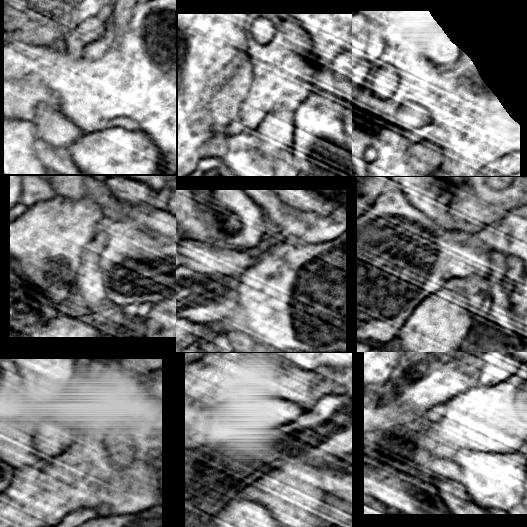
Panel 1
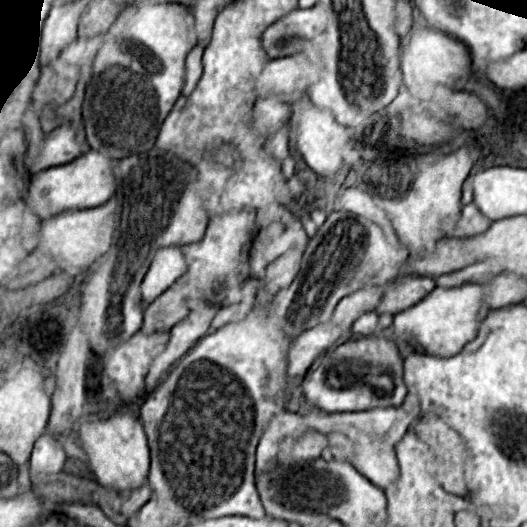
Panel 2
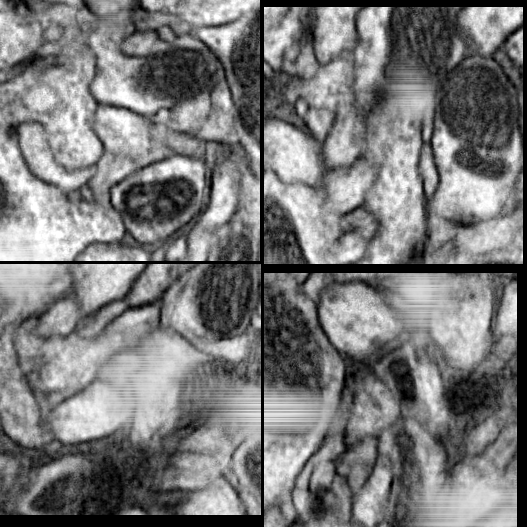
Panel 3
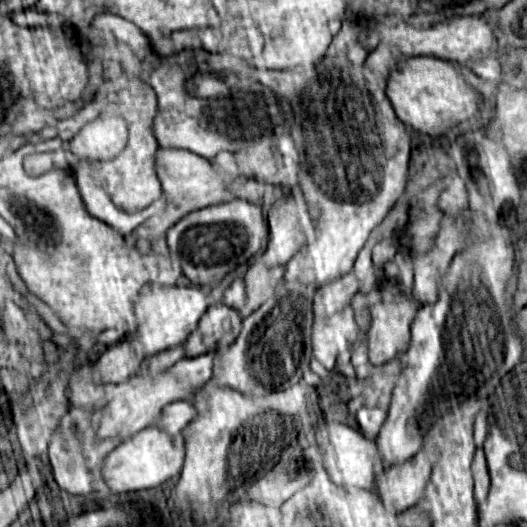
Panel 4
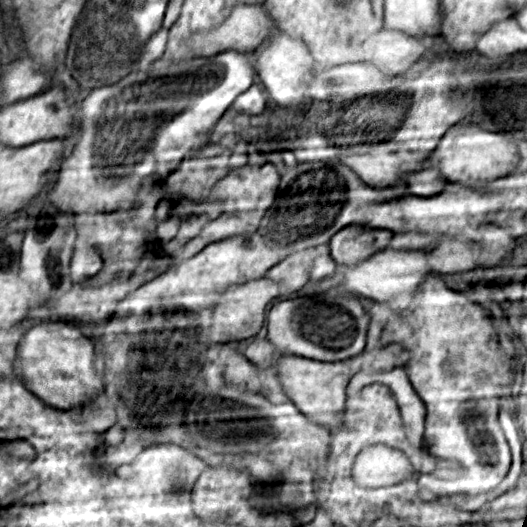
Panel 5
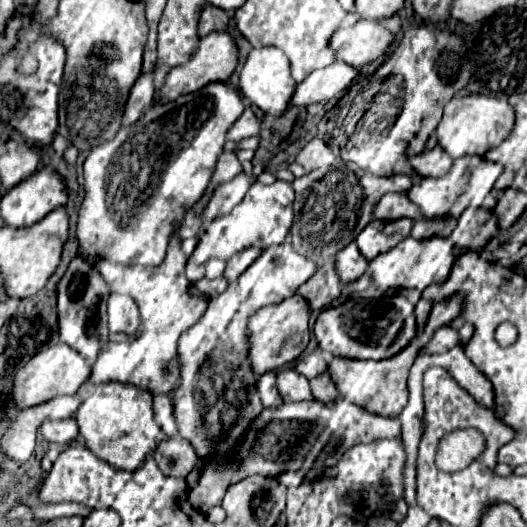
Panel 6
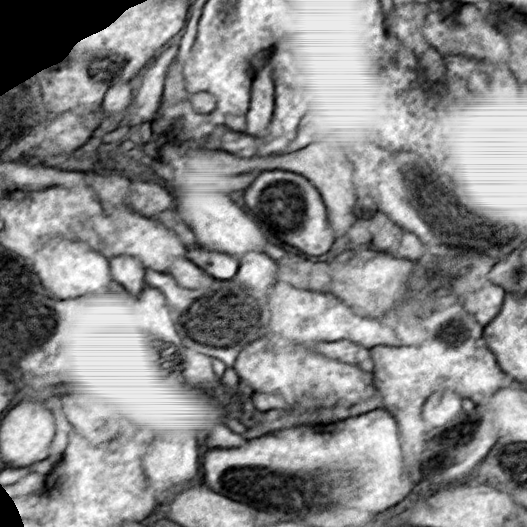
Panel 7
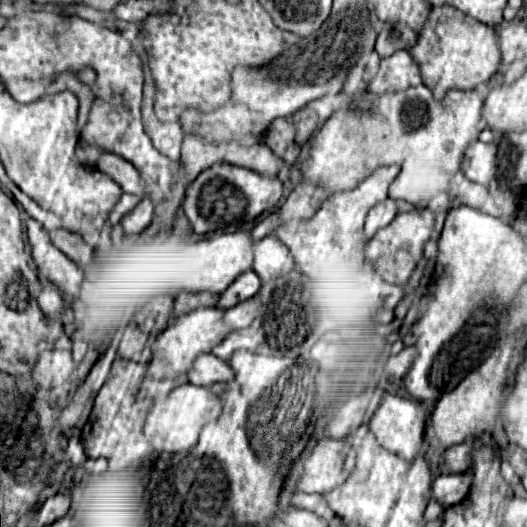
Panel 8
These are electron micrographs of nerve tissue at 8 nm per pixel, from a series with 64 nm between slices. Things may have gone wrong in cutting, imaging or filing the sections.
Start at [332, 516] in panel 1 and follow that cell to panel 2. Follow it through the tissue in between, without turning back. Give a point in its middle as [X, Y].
[36, 267]

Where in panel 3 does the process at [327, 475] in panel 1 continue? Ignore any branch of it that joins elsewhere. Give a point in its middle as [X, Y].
[484, 434]

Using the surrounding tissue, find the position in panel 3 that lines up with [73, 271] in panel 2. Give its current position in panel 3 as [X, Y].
[459, 467]

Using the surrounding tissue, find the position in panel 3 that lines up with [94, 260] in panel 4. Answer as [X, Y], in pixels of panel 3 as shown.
[38, 222]

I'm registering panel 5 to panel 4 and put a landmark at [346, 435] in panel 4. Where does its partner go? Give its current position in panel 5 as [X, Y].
[282, 95]

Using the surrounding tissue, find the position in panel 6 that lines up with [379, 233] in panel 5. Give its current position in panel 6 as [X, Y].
[403, 221]

